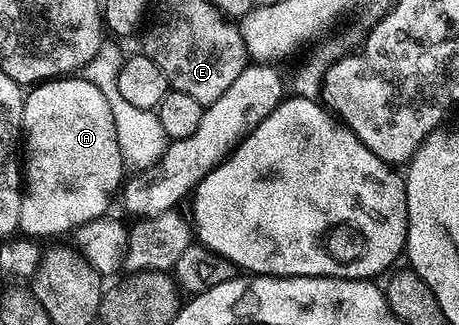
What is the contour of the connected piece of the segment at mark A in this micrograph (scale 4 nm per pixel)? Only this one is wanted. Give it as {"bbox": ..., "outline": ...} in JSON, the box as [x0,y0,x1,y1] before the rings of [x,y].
{"bbox":[18,78,125,238],"outline":[[[56,78],[44,80],[34,85],[23,97],[23,130],[22,143],[25,145],[25,187],[22,189],[23,201],[21,202],[21,214],[19,215],[18,231],[27,238],[40,238],[39,236],[63,236],[74,233],[82,224],[88,224],[90,220],[98,220],[104,215],[107,203],[116,199],[121,185],[124,183],[125,165],[123,155],[117,146],[117,130],[113,126],[113,110],[109,110],[109,102],[105,102],[105,94],[97,90],[88,80],[82,78]]]}

